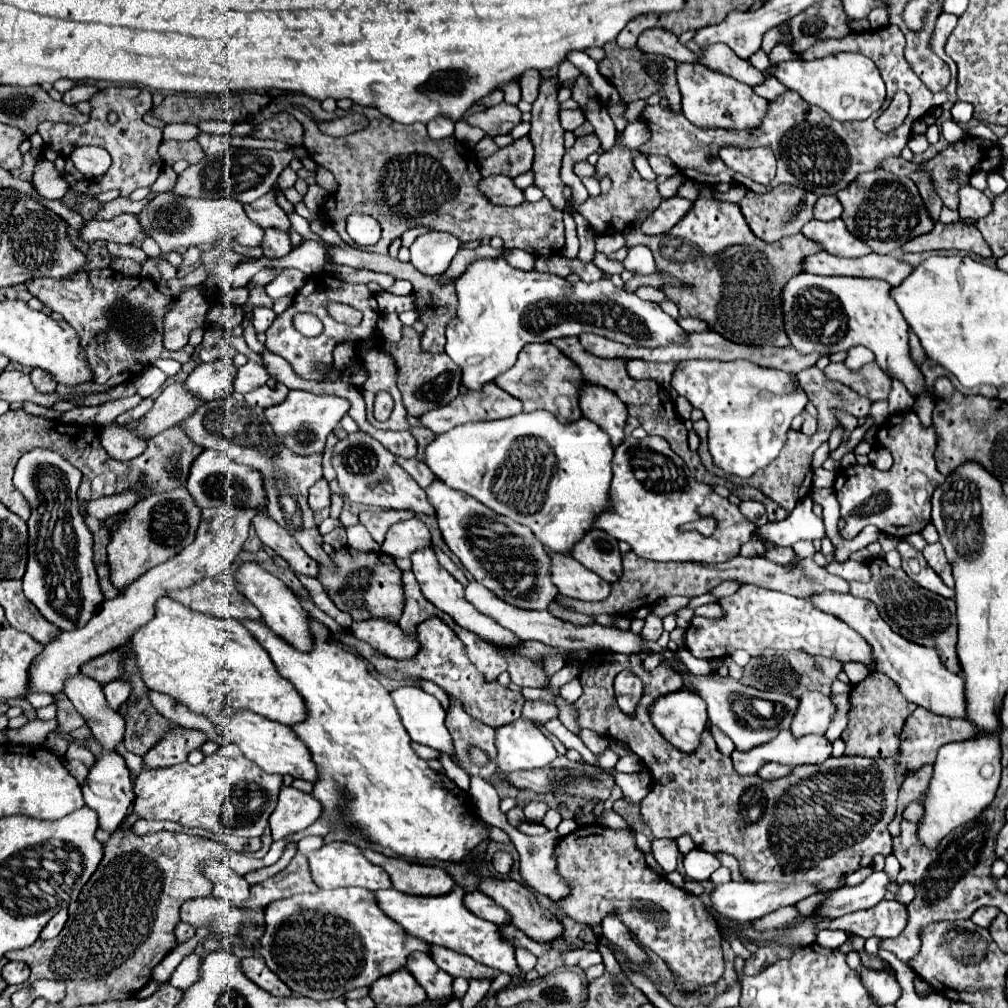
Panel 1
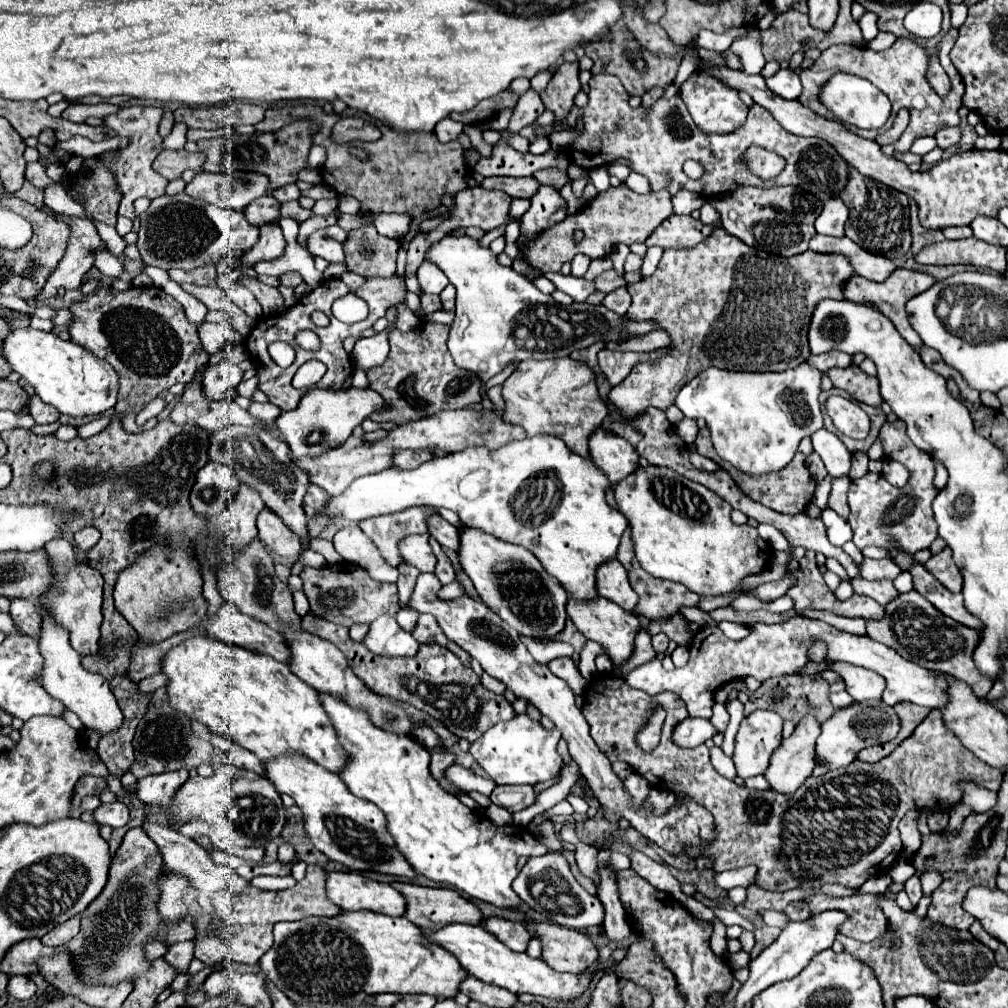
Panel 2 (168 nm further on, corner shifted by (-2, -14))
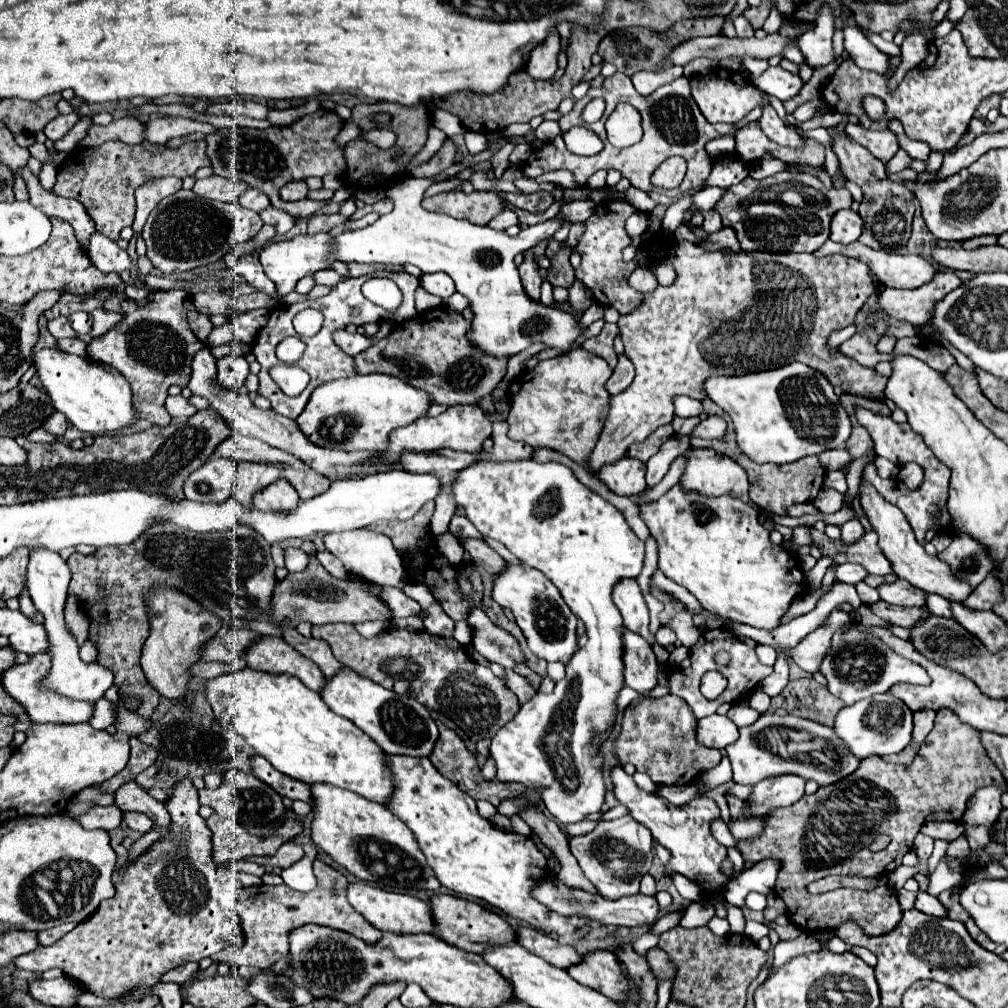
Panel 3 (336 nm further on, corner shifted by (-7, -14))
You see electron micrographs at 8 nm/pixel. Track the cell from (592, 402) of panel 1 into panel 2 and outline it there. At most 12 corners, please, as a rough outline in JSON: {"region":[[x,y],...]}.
{"region":[[602,426],[590,434],[590,458],[612,486],[638,466],[628,440]]}

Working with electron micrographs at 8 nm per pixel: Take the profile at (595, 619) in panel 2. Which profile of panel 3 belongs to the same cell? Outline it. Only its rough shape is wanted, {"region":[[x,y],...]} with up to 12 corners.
{"region":[[633,632],[625,640],[625,682],[643,696],[657,686],[651,646]]}

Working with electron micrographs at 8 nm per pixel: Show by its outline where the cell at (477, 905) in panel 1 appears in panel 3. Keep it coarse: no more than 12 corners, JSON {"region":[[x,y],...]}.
{"region":[[519,928],[519,944],[553,966],[583,960],[573,946],[559,944],[535,928]]}

